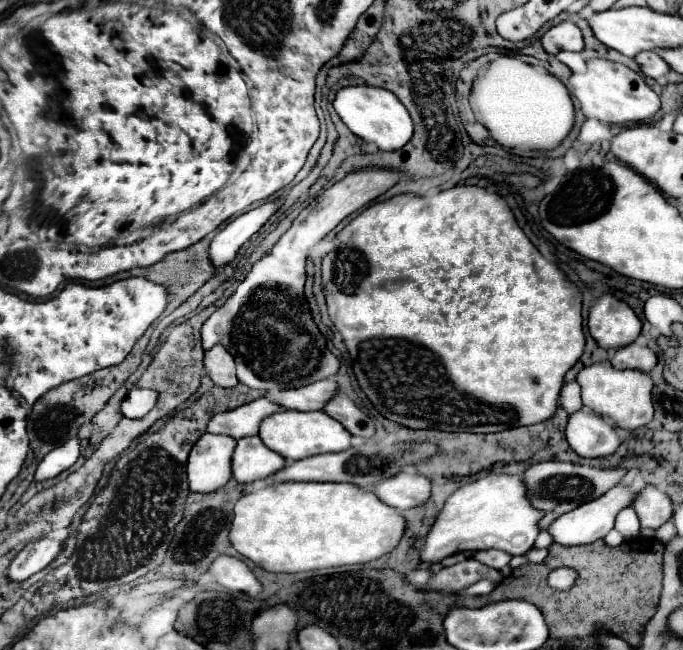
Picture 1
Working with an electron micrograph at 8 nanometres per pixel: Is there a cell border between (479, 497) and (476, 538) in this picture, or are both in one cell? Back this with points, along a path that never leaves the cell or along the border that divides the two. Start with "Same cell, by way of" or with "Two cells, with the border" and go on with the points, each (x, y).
Same cell, by way of (490, 506)

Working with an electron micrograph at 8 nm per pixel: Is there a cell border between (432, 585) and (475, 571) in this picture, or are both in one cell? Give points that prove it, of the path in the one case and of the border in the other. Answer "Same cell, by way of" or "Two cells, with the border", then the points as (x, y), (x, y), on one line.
Same cell, by way of (473, 575)

